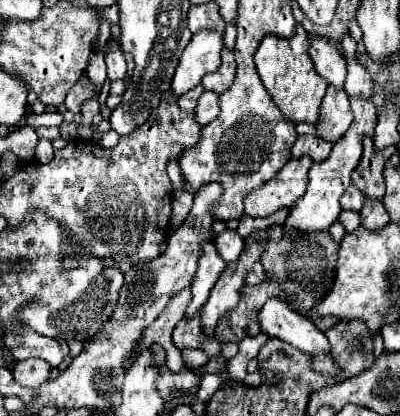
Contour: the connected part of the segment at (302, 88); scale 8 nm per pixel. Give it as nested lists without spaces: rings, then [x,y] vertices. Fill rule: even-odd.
[[[298,25],[296,33],[288,39],[266,35],[254,55],[258,75],[266,87],[266,91],[272,95],[278,109],[292,121],[292,123],[316,123],[320,115],[320,103],[326,93],[328,83],[312,69],[312,59],[308,55],[310,47],[310,35]]]

